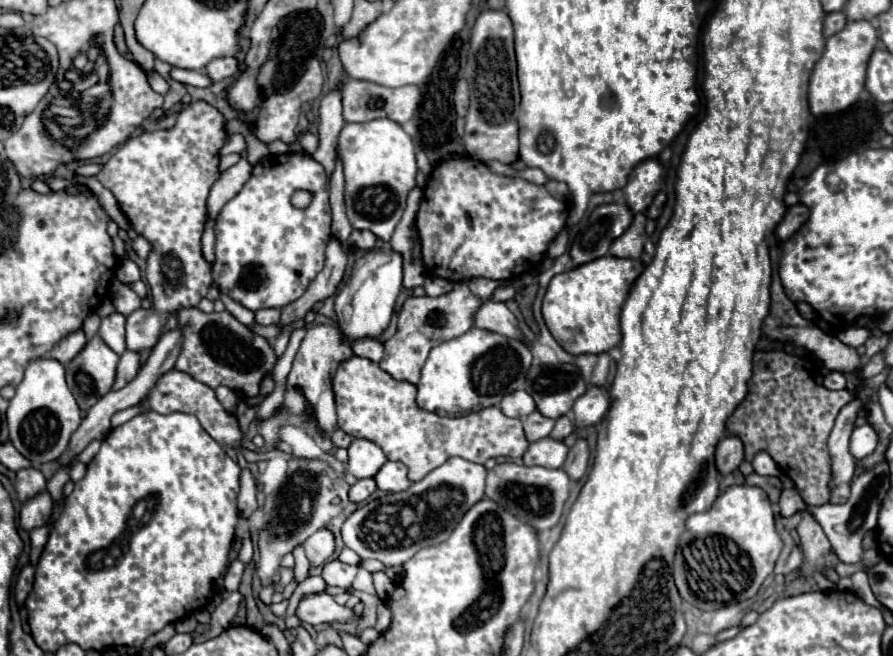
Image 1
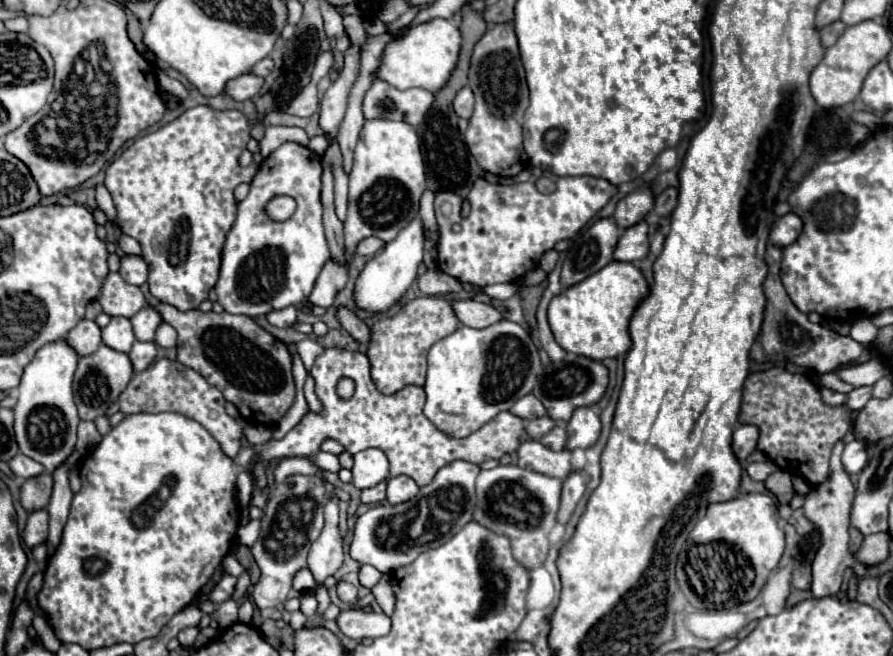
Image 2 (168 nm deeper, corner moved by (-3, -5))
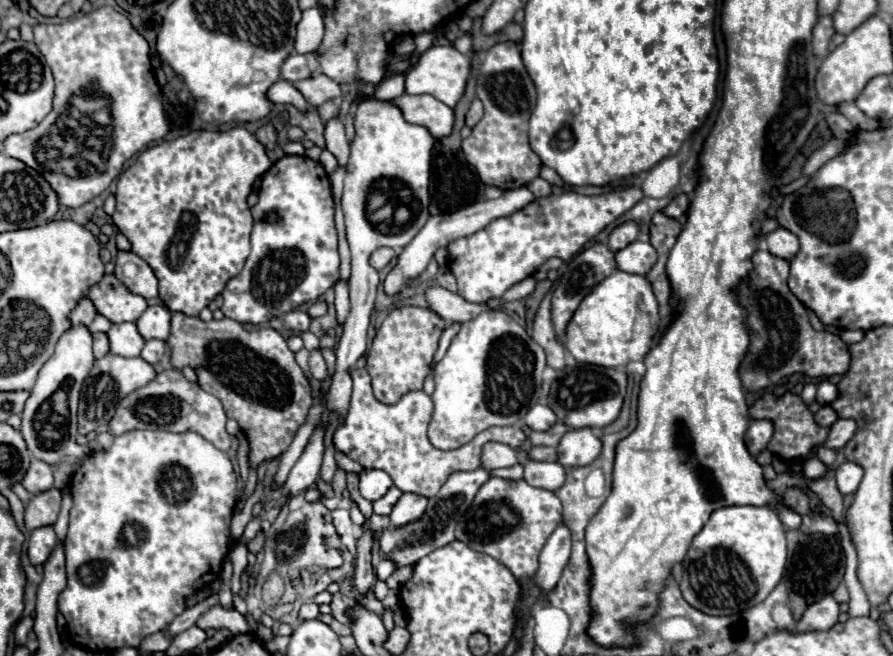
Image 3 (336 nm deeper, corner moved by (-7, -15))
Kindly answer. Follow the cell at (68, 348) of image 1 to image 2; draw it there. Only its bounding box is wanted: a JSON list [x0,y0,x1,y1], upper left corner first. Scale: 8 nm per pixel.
[66,320,102,354]

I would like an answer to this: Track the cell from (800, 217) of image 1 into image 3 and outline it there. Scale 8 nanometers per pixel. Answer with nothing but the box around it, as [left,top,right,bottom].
[766,228,800,260]

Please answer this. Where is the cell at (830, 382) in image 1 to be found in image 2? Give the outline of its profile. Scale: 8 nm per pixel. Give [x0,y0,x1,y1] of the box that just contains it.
[820,388,846,406]

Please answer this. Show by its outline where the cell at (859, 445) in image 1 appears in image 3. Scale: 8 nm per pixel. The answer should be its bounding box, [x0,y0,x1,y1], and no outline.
[836,462,864,494]

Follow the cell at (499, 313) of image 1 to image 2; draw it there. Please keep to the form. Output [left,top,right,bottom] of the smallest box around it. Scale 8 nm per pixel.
[450,300,504,328]

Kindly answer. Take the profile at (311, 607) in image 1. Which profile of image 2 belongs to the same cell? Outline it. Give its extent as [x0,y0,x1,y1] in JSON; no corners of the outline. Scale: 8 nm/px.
[336,610,392,640]

